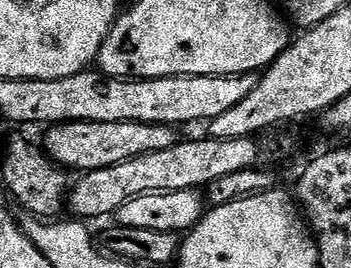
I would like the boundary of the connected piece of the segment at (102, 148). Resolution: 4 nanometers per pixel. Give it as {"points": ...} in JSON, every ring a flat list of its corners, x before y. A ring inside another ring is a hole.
{"points":[[67,121,63,125,54,125,44,130,45,141,43,140,43,148,53,162,55,162,60,168,66,171,74,171,73,169,81,169,77,171,84,171,90,173,96,169,106,169,107,167,115,167,115,163,123,163,127,159,135,159,141,155,150,154,153,151,163,151,169,149,169,147,176,144,179,140,179,135,174,126,161,125,161,124,141,124,141,123,91,123,90,121]]}

